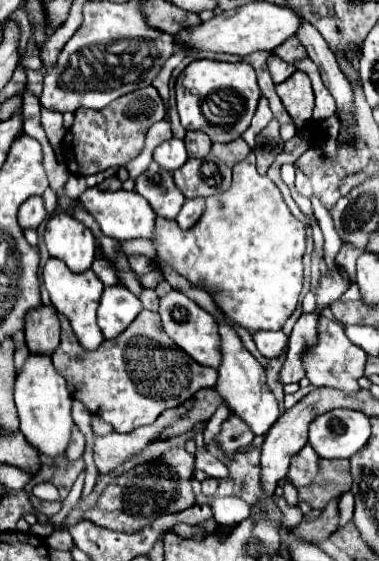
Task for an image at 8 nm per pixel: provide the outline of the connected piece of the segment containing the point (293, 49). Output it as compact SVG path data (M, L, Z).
M289 37L283 45L279 45L279 49L275 49L273 53L277 53L283 61L287 63L295 63L299 59L305 59L307 57L307 49L299 43L297 37Z

